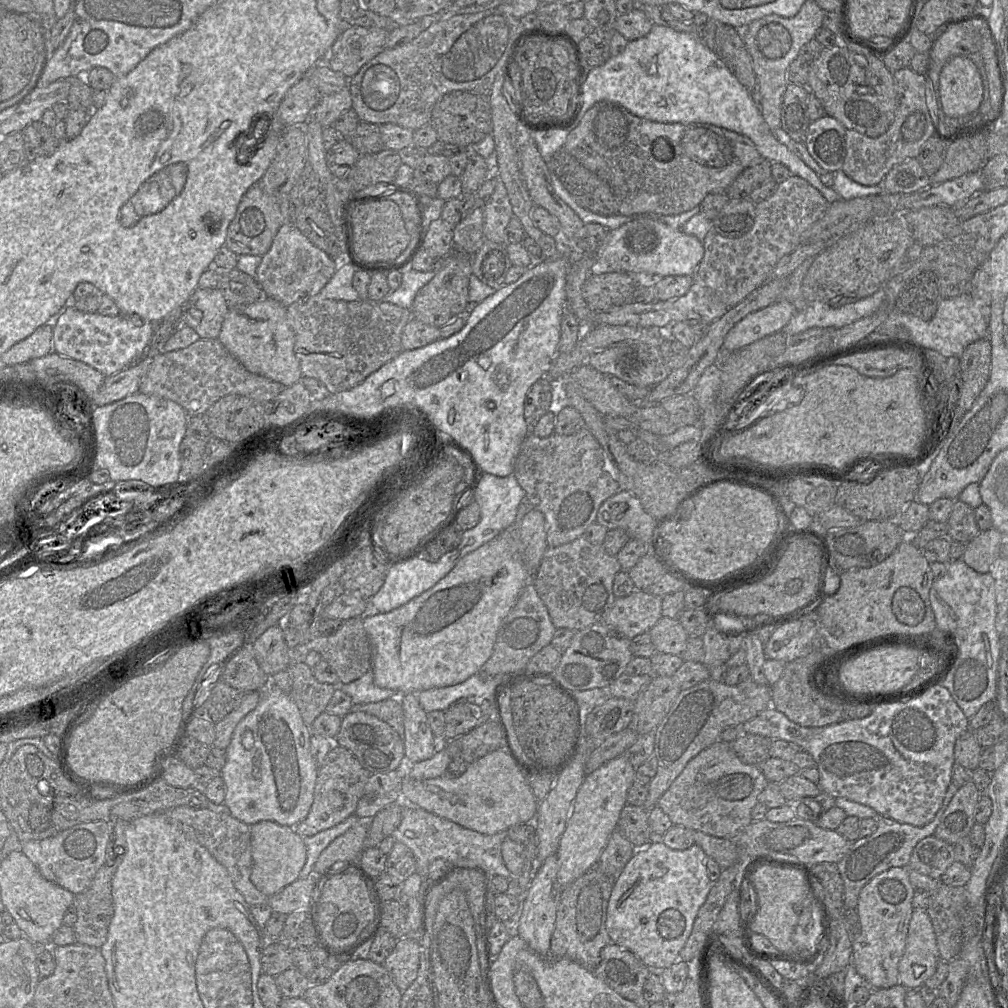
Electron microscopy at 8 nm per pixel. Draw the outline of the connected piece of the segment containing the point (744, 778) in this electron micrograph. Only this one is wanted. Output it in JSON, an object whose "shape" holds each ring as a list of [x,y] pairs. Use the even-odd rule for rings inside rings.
{"shape":[[[721,740],[693,757],[657,801],[657,806],[670,818],[673,825],[701,831],[715,837],[735,839],[753,820],[752,809],[768,780],[758,765],[744,763],[732,750],[730,743]]]}

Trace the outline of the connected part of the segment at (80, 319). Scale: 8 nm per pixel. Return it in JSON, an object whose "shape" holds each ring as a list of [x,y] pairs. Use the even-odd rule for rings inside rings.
{"shape":[[[76,307],[68,308],[53,330],[55,352],[84,362],[105,377],[138,361],[152,334],[153,323],[138,315],[106,316],[98,312],[82,312]]]}

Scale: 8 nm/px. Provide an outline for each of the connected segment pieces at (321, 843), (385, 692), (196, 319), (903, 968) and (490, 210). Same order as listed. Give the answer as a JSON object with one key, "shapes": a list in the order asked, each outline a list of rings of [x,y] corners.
{"shapes":[[[[353,814],[332,828],[323,830],[313,836],[303,837],[303,842],[307,851],[307,859],[299,874],[299,878],[305,879],[310,876],[313,873],[314,864],[321,852],[326,849],[333,840],[344,834],[359,822],[361,822],[361,819]]],[[[372,669],[353,682],[339,684],[338,688],[351,697],[353,705],[380,702],[389,698],[399,697],[395,691],[378,687],[374,683]]],[[[197,287],[182,307],[181,324],[192,328],[201,339],[217,339],[228,310],[220,289]]],[[[926,909],[912,911],[904,954],[898,963],[899,983],[918,990],[936,970],[940,960],[936,935]]],[[[497,180],[495,189],[484,206],[484,237],[498,244],[508,244],[506,227],[514,216],[505,185]]]]}

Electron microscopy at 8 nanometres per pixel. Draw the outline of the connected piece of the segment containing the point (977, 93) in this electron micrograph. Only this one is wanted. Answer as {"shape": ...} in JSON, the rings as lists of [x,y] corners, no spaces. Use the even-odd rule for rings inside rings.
{"shape":[[[954,56],[940,73],[943,111],[948,117],[962,117],[976,111],[983,99],[983,83],[975,63],[965,56]]]}

